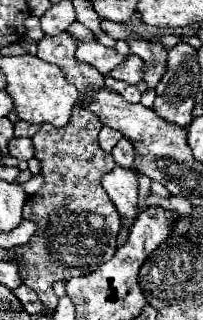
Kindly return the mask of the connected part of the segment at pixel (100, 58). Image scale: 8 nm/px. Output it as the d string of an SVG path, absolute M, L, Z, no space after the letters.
M90 41L90 43L80 43L76 49L76 59L90 63L92 67L96 67L102 75L110 73L114 67L122 65L122 61L126 61L126 55L120 55L116 49L104 47L98 41Z

